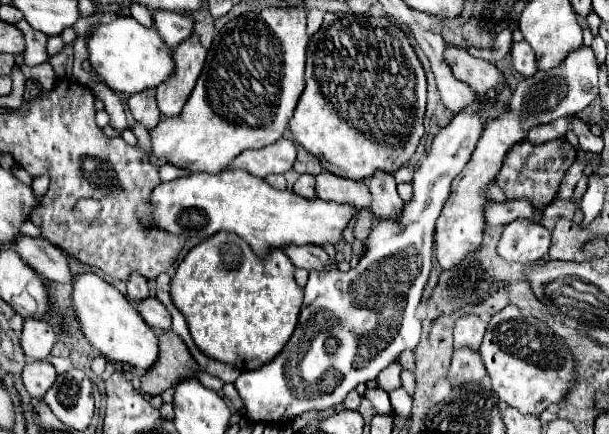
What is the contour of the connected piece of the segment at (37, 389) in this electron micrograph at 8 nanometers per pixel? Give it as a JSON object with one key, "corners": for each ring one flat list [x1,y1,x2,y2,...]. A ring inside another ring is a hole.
{"corners":[[40,360,40,362,28,362,22,370,22,380,26,390,30,392,30,396,42,400,44,392,48,392,48,388,52,388,52,384,56,382,56,370,48,360]]}

